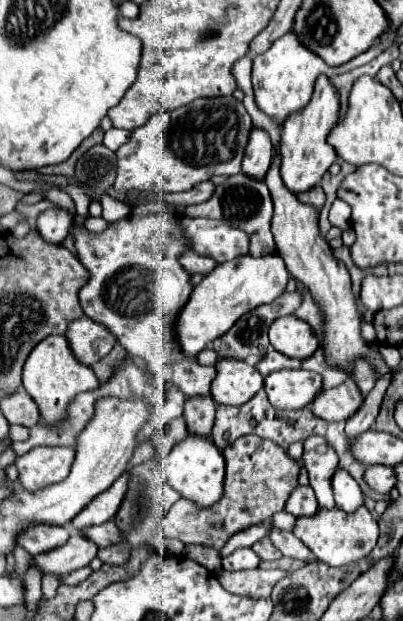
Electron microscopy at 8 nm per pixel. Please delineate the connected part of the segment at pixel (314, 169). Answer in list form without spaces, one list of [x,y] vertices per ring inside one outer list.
[[[320,77],[316,81],[314,93],[310,103],[290,119],[286,119],[282,127],[282,137],[280,137],[280,177],[284,185],[290,191],[304,193],[316,187],[322,179],[322,175],[328,171],[328,167],[336,161],[334,147],[326,143],[326,137],[330,129],[338,123],[338,113],[340,113],[340,103],[338,103],[338,93],[332,87],[330,79]]]

